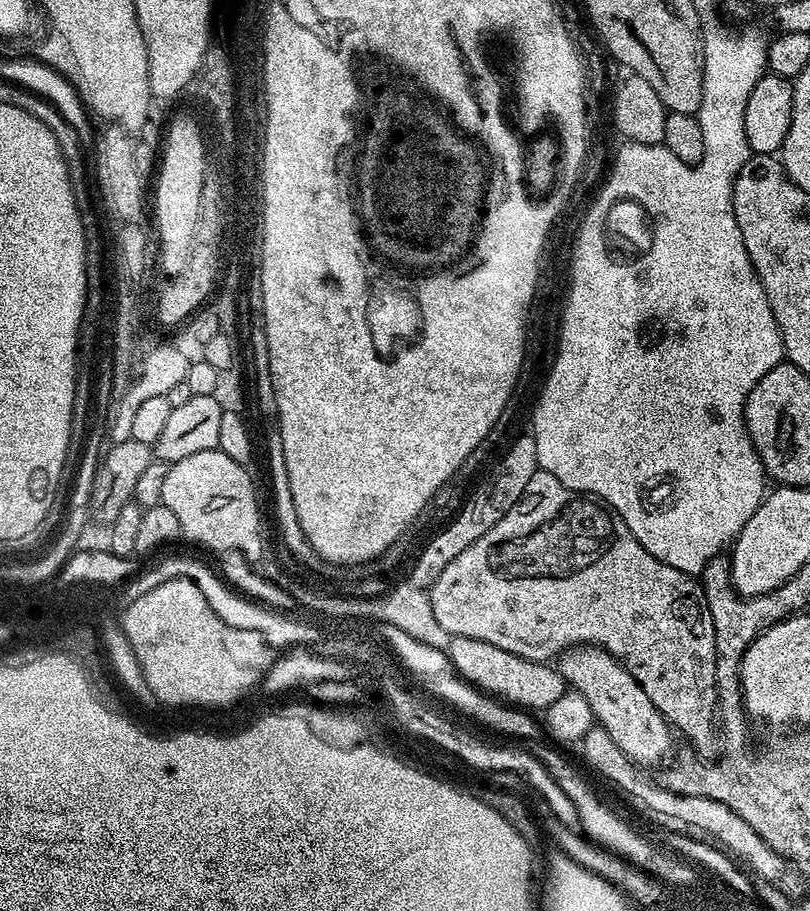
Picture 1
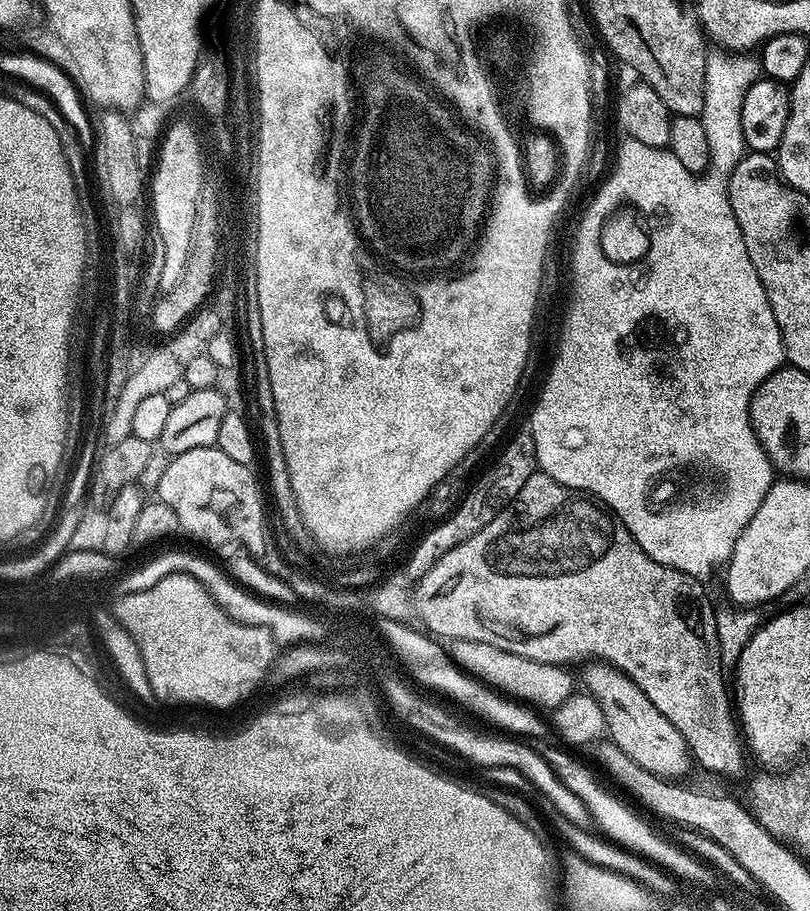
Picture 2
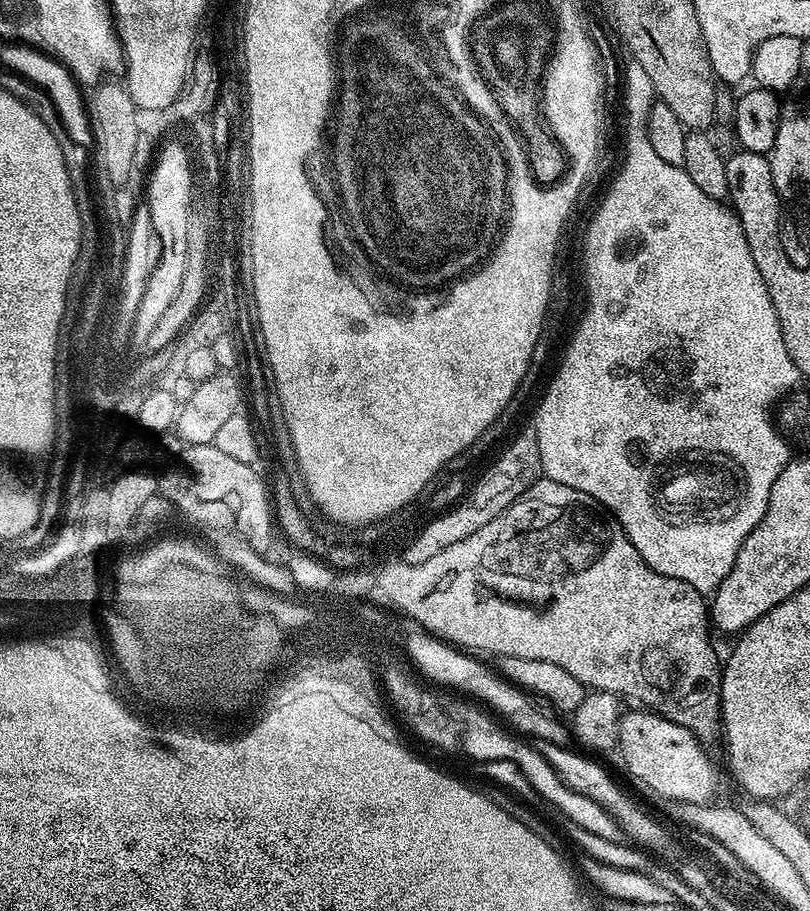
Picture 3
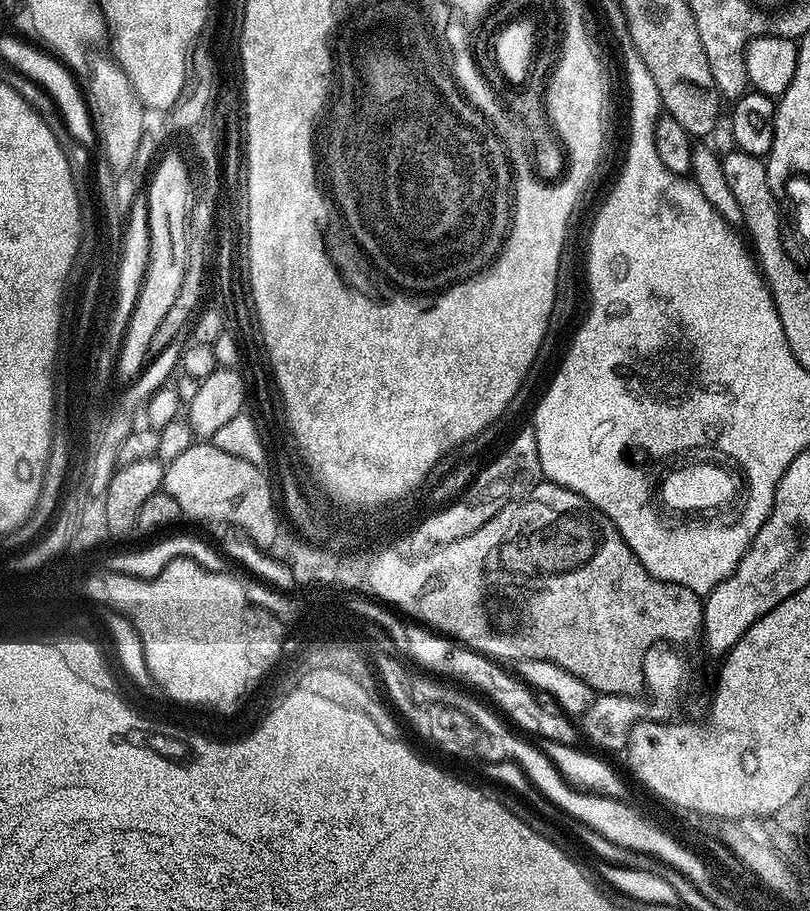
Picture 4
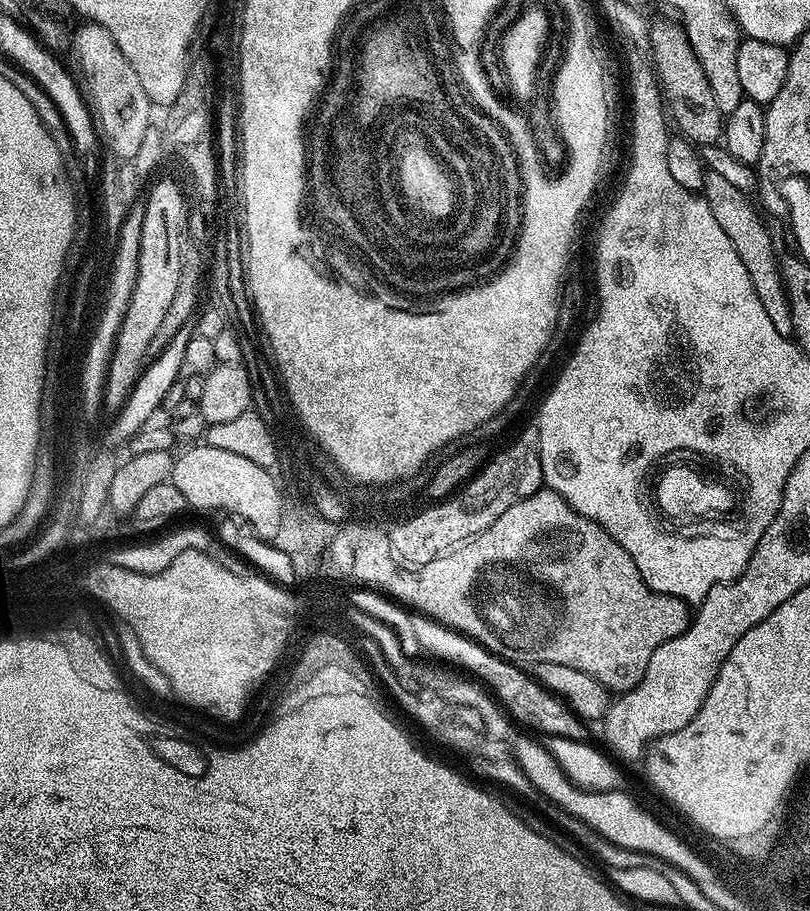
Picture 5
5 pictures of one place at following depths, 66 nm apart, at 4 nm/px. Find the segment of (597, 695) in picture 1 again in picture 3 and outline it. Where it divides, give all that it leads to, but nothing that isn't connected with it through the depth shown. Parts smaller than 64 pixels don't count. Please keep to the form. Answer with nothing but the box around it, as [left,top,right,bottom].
[618,712,716,804]

